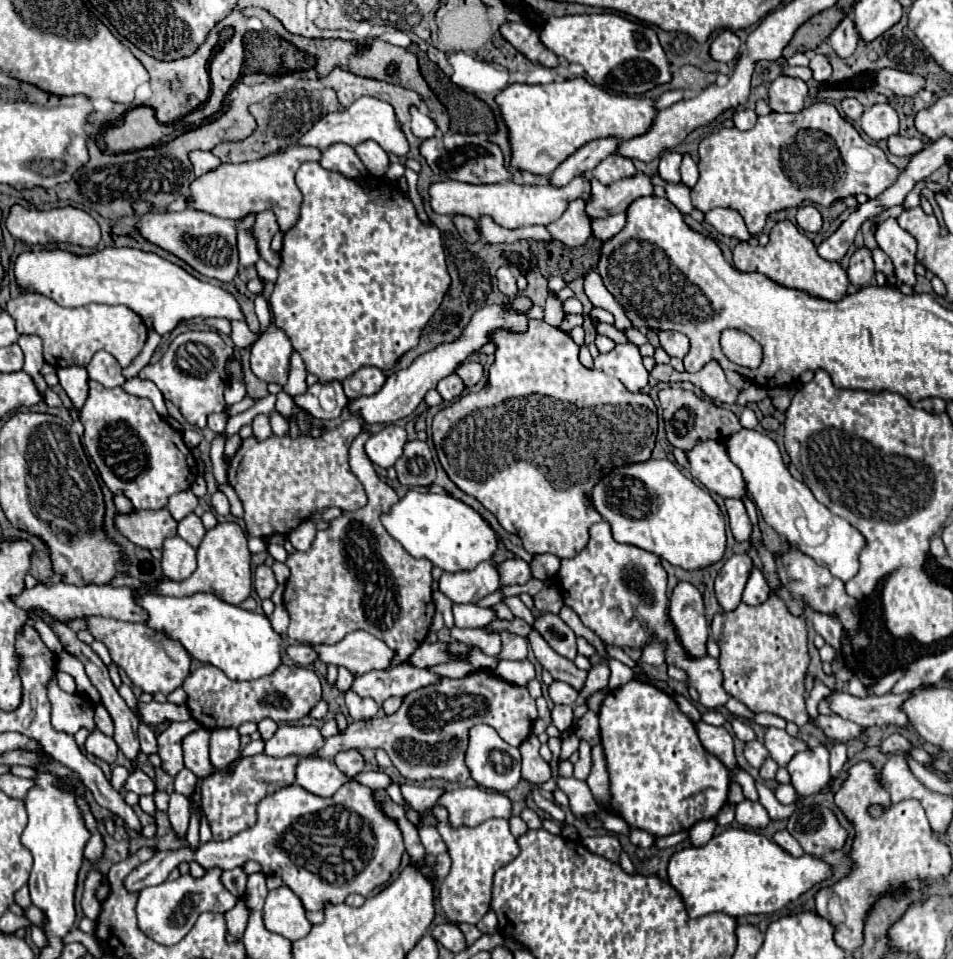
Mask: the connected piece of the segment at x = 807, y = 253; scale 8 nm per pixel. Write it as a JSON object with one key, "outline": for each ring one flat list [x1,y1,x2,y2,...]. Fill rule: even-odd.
{"outline":[[782,220,770,230,770,242,766,246,750,246,748,242,740,242,734,248,734,266,742,272,762,272,782,286,798,288,832,302,840,300,850,284,846,270,840,266,840,262,822,260,816,252,814,242,790,220]]}

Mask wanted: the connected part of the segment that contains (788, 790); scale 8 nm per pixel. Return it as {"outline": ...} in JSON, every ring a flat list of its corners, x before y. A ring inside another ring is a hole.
{"outline":[[778,784,776,786,776,790,774,790,774,796,776,796,776,800,780,802,780,804,792,804,798,796,796,796,796,790,790,786,790,784]]}

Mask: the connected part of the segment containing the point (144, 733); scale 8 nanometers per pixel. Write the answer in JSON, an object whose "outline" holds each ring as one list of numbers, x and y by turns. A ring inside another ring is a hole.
{"outline":[[142,724,138,726,138,738,140,738,140,748,144,754,152,754,156,752,156,732,148,726,148,724]]}

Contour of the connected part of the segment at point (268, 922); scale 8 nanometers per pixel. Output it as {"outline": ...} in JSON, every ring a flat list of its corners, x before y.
{"outline":[[288,886,268,892,264,904,264,926,270,932,288,938,290,942,306,936,306,932,312,928,302,902]]}

